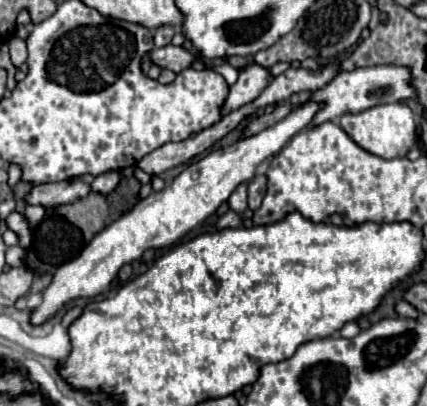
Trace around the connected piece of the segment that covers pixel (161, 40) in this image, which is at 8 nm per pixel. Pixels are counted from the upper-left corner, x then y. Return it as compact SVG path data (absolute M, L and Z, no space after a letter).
M161 26L155 30L155 46L161 48L161 46L167 46L171 44L171 38L173 38L173 28L171 26Z

